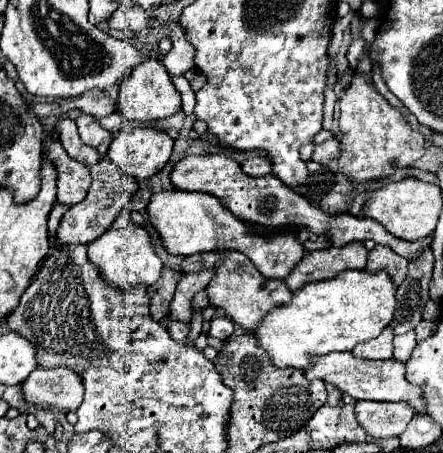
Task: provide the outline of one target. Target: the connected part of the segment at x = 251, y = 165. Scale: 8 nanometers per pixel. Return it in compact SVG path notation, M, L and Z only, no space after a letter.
M252 157L252 159L242 161L242 171L250 177L264 177L272 171L272 167L266 157Z

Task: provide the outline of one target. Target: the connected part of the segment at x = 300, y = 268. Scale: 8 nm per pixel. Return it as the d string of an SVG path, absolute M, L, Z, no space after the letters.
M350 243L346 247L328 247L324 251L310 251L286 277L286 285L296 291L306 283L332 279L344 269L366 269L368 249L364 243Z

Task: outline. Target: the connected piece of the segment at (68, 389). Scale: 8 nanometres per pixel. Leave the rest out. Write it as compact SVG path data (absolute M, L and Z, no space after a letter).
M54 367L54 369L34 369L22 385L28 403L52 407L60 411L78 409L84 395L84 385L74 369Z

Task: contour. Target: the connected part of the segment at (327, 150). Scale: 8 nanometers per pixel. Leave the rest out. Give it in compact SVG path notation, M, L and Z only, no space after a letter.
M336 137L320 143L314 147L314 155L312 155L312 161L318 161L322 165L330 163L332 159L336 159L340 155L340 141Z

